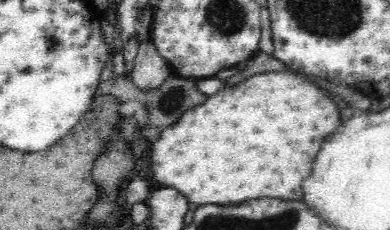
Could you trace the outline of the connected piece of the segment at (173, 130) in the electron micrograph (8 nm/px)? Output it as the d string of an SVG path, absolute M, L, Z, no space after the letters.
M279 70L279 72L265 72L265 74L253 74L253 78L247 78L239 84L235 84L233 88L225 88L225 90L217 90L213 96L209 96L205 100L205 104L189 110L183 114L183 118L173 124L169 130L165 128L160 132L159 140L155 144L151 144L151 170L153 170L153 178L159 184L165 186L173 186L177 190L181 190L189 202L195 204L229 204L229 202L243 202L249 198L263 198L263 196L271 196L271 198L293 198L293 200L301 200L301 184L303 180L311 174L313 170L313 158L317 156L317 150L321 148L321 142L325 140L325 136L329 136L333 130L337 130L341 126L341 116L339 116L339 108L333 102L335 98L331 98L323 88L315 86L313 82L305 80L301 74L293 74L287 70Z

